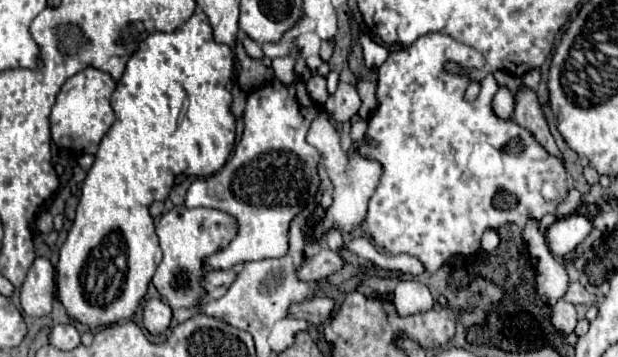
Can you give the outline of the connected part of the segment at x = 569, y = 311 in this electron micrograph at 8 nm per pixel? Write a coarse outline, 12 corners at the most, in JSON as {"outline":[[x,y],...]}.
{"outline":[[561,301],[551,309],[555,329],[567,337],[577,325],[575,305]]}

